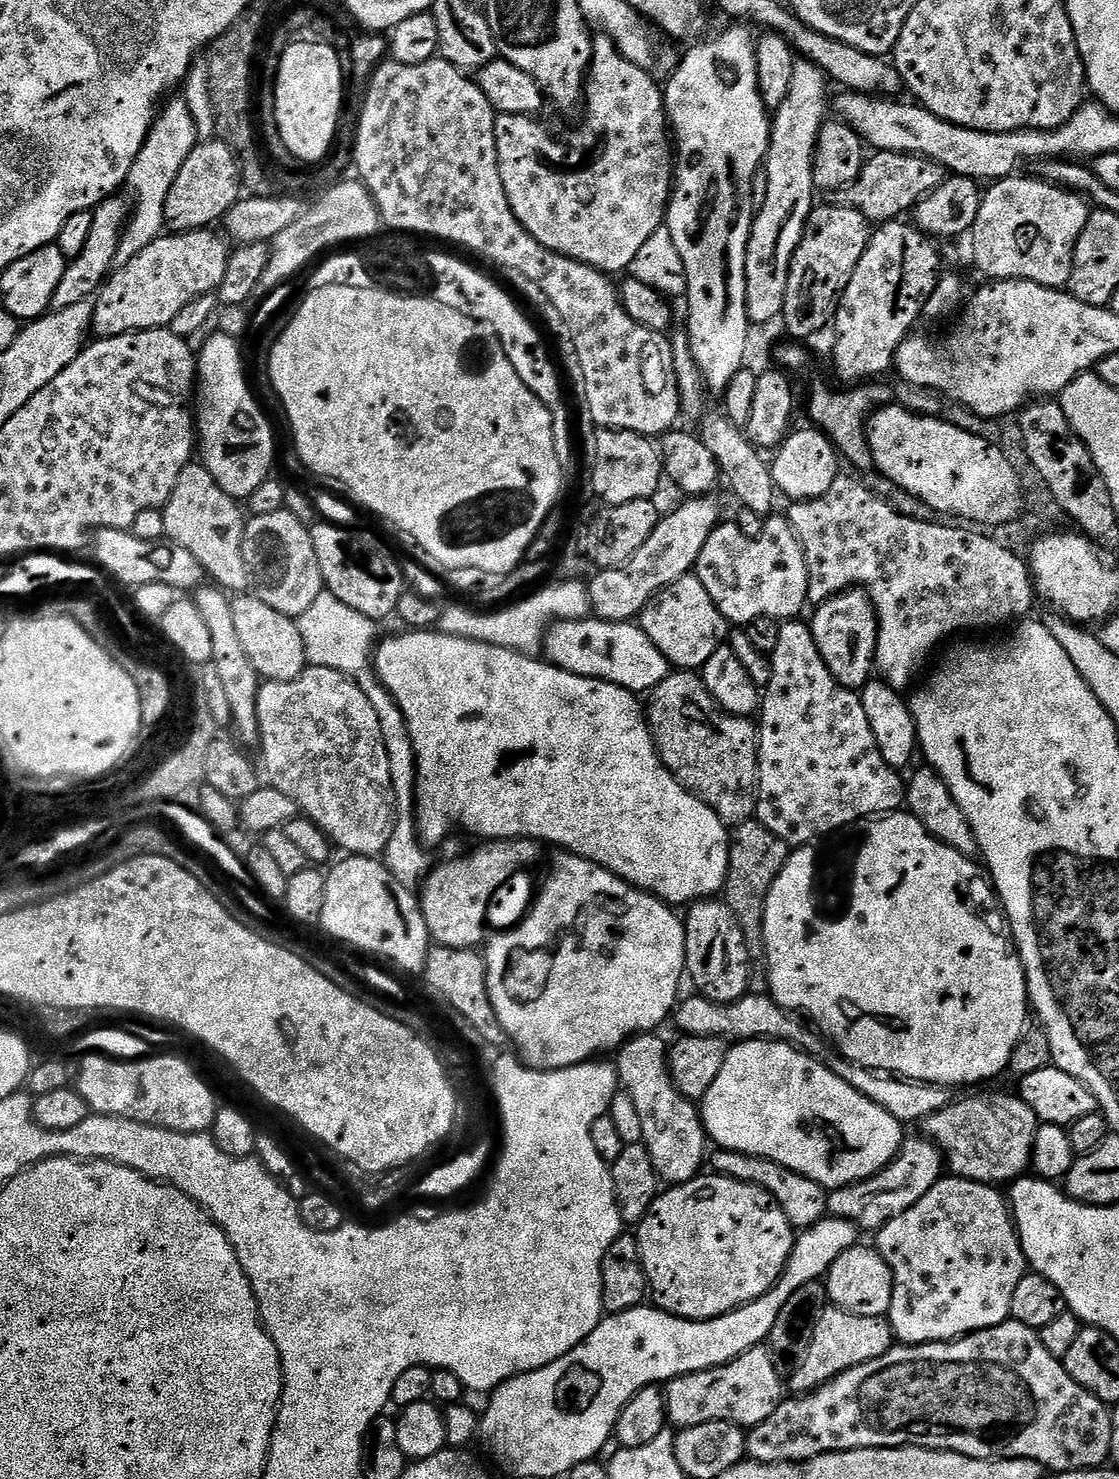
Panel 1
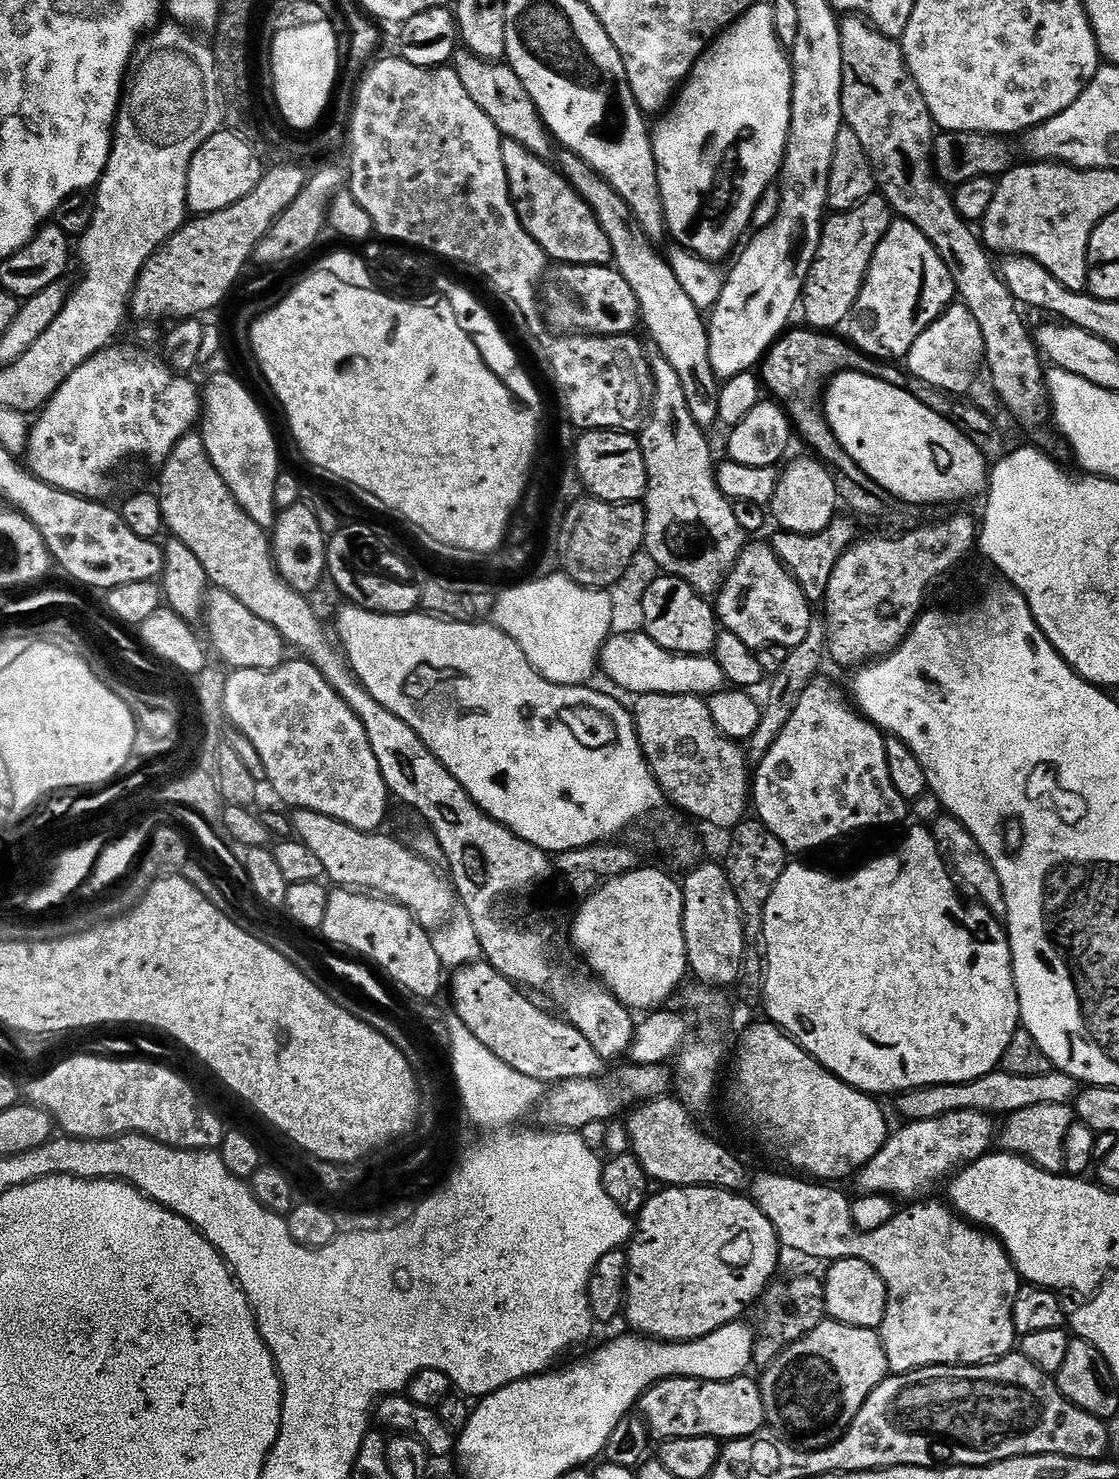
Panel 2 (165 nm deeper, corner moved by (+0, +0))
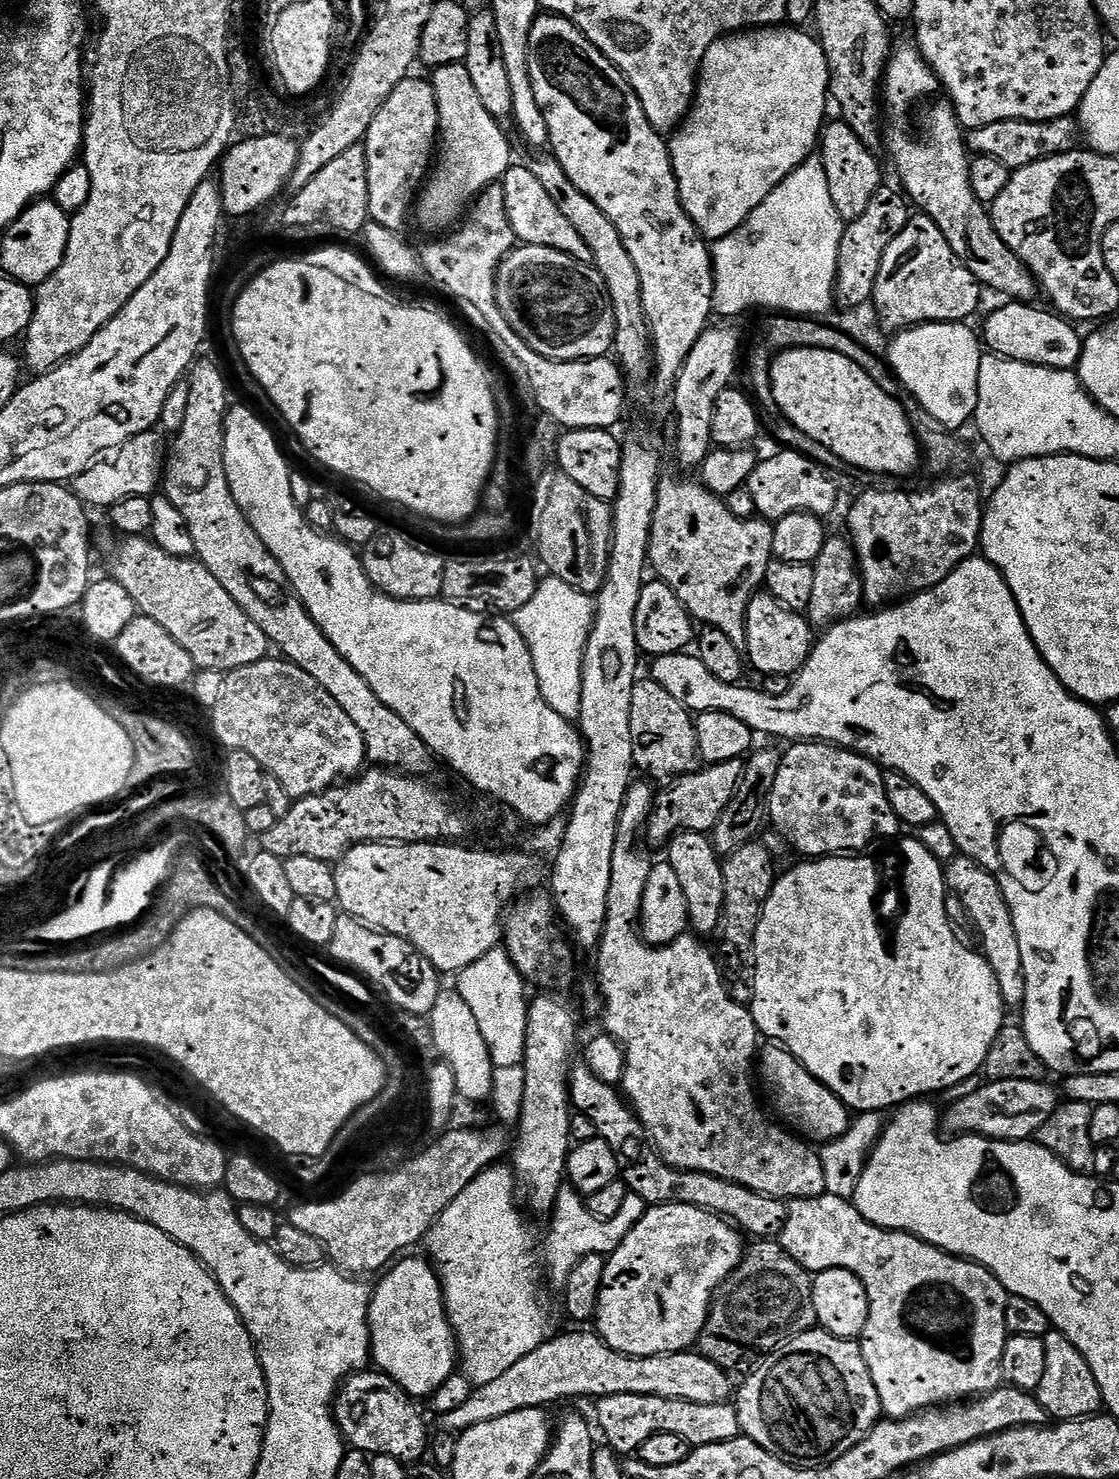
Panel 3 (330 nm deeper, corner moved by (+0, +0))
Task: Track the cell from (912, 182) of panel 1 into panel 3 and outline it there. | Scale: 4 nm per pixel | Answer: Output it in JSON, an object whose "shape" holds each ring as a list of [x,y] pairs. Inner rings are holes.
{"shape":[[[1063,116],[1057,120],[1007,120],[990,122],[990,126],[971,129],[967,133],[969,153],[978,156],[998,158],[1010,169],[1024,168],[1039,160],[1056,156],[1060,152],[1071,152],[1077,147],[1078,124],[1072,116]]]}

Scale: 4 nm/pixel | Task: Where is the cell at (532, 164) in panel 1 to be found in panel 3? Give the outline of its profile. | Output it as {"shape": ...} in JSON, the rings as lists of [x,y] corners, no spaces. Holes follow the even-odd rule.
{"shape":[[[511,166],[505,170],[502,187],[506,202],[506,218],[510,218],[510,226],[521,245],[546,246],[550,250],[570,254],[570,258],[583,264],[592,264],[590,246],[586,246],[586,242],[582,242],[582,234],[578,234],[578,230],[574,230],[570,222],[566,222],[562,210],[558,210],[558,205],[552,201],[550,194],[546,194],[546,190],[538,183],[538,178],[534,178],[528,167]]]}

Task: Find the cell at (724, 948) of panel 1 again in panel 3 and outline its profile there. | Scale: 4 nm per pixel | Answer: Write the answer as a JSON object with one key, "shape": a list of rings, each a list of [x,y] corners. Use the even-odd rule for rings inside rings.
{"shape":[[[678,832],[666,845],[666,863],[678,874],[682,894],[686,894],[688,923],[697,937],[708,938],[720,927],[724,913],[724,865],[715,843],[703,832]]]}

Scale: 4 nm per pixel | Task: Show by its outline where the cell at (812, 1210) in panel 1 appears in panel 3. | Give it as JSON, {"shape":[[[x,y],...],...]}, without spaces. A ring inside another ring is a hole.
{"shape":[[[830,1195],[815,1196],[805,1200],[793,1200],[788,1204],[788,1218],[786,1226],[781,1230],[778,1243],[784,1248],[784,1253],[794,1262],[798,1262],[807,1272],[823,1272],[826,1268],[845,1268],[854,1273],[856,1277],[866,1286],[868,1291],[868,1301],[870,1302],[870,1314],[866,1318],[866,1326],[863,1334],[858,1337],[858,1343],[862,1354],[866,1358],[866,1366],[870,1370],[870,1378],[874,1378],[874,1386],[878,1390],[881,1413],[890,1420],[905,1420],[908,1416],[915,1416],[917,1412],[924,1411],[925,1408],[943,1406],[949,1402],[964,1402],[969,1398],[979,1398],[995,1392],[1001,1387],[1004,1380],[1002,1370],[1002,1350],[1006,1346],[1010,1335],[1006,1326],[1006,1302],[1009,1294],[998,1282],[998,1278],[990,1270],[986,1270],[981,1264],[976,1264],[973,1260],[966,1260],[963,1256],[951,1256],[948,1252],[943,1252],[938,1246],[930,1242],[920,1240],[917,1236],[912,1236],[908,1232],[895,1232],[889,1228],[879,1228],[870,1223],[855,1206],[852,1200],[832,1197]]]}

